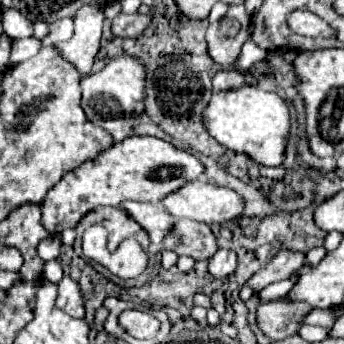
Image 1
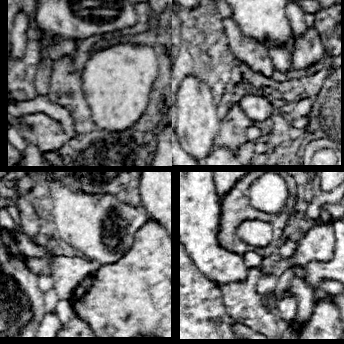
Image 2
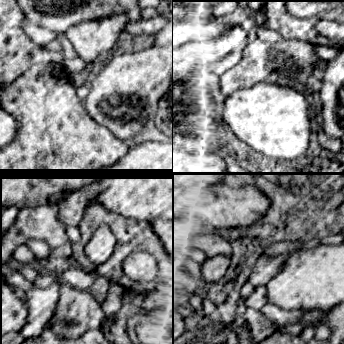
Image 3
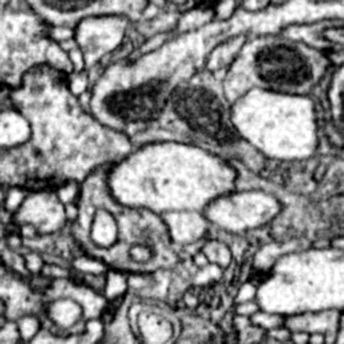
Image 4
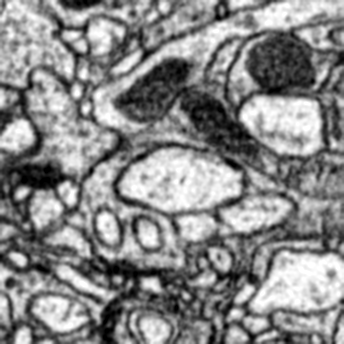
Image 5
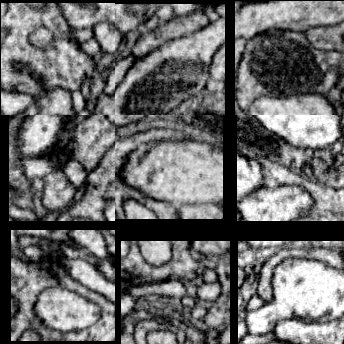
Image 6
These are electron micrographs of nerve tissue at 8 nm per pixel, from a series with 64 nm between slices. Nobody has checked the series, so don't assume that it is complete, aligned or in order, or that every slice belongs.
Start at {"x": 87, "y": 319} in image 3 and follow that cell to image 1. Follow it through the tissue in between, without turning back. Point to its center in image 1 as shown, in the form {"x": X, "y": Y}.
{"x": 69, "y": 300}

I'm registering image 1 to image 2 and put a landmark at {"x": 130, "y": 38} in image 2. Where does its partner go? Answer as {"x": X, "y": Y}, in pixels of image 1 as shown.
{"x": 305, "y": 140}

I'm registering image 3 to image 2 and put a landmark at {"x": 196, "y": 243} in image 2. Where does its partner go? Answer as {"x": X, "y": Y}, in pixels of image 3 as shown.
{"x": 95, "y": 190}

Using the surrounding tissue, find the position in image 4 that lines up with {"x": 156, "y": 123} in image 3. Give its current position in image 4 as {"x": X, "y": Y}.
{"x": 157, "y": 120}

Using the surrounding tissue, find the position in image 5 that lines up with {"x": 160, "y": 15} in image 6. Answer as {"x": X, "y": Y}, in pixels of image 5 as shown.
{"x": 165, "y": 11}

